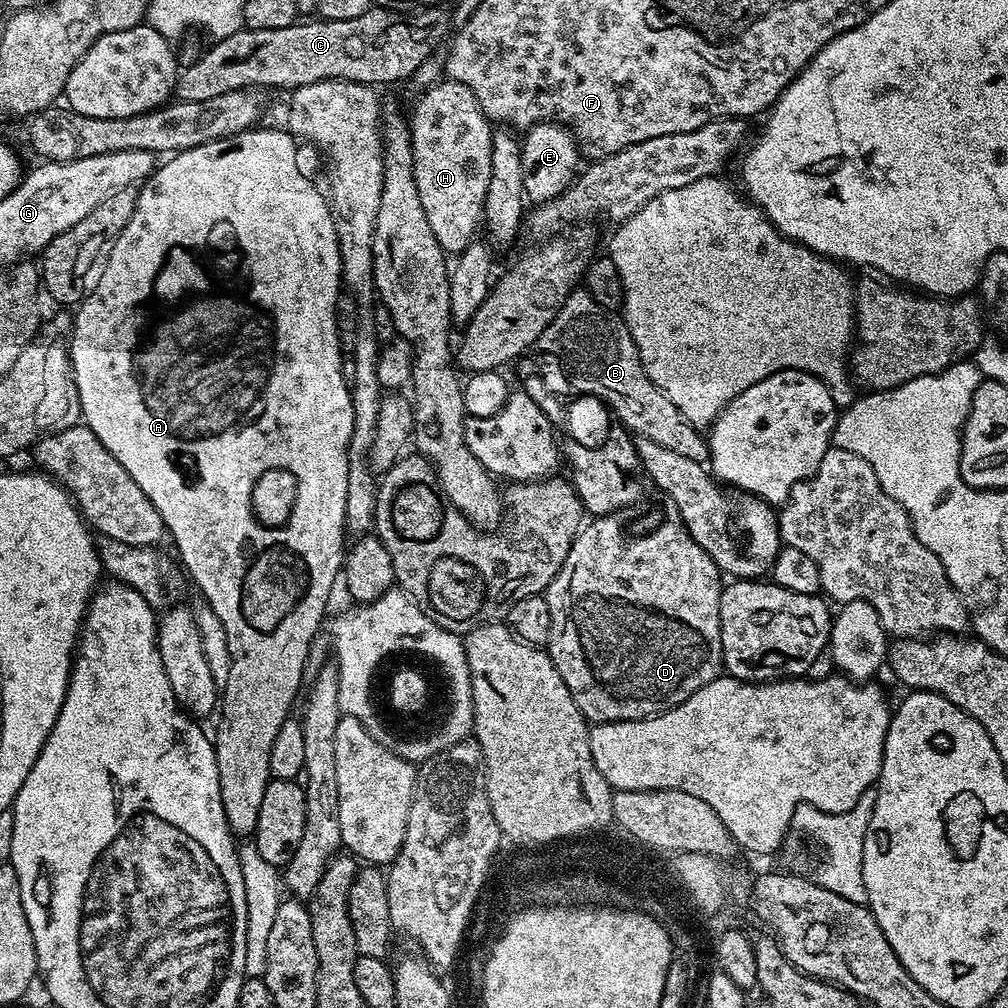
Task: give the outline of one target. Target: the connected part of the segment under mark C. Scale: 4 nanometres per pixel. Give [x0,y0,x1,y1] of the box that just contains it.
[174,6,449,102]

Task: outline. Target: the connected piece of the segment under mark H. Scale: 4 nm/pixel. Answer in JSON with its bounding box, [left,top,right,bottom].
[410,78,493,254]

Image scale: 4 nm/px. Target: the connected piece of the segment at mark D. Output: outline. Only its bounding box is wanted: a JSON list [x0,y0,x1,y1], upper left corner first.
[546,506,724,724]

